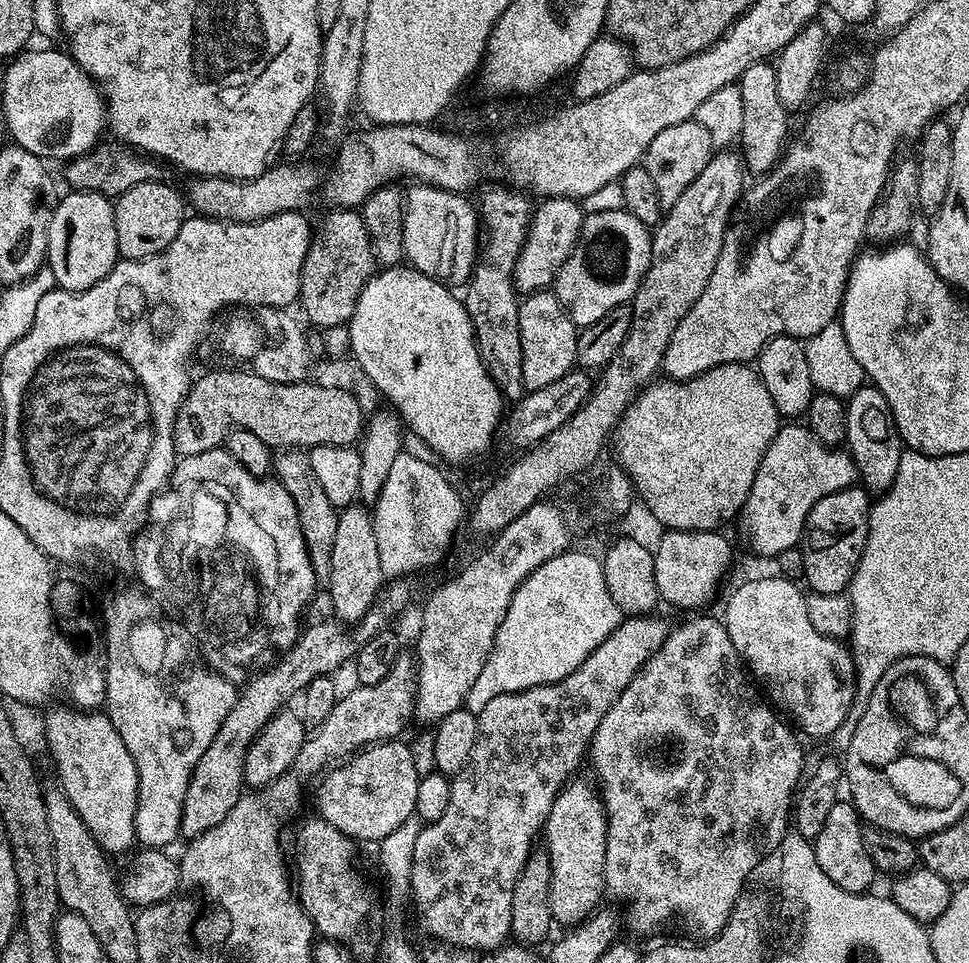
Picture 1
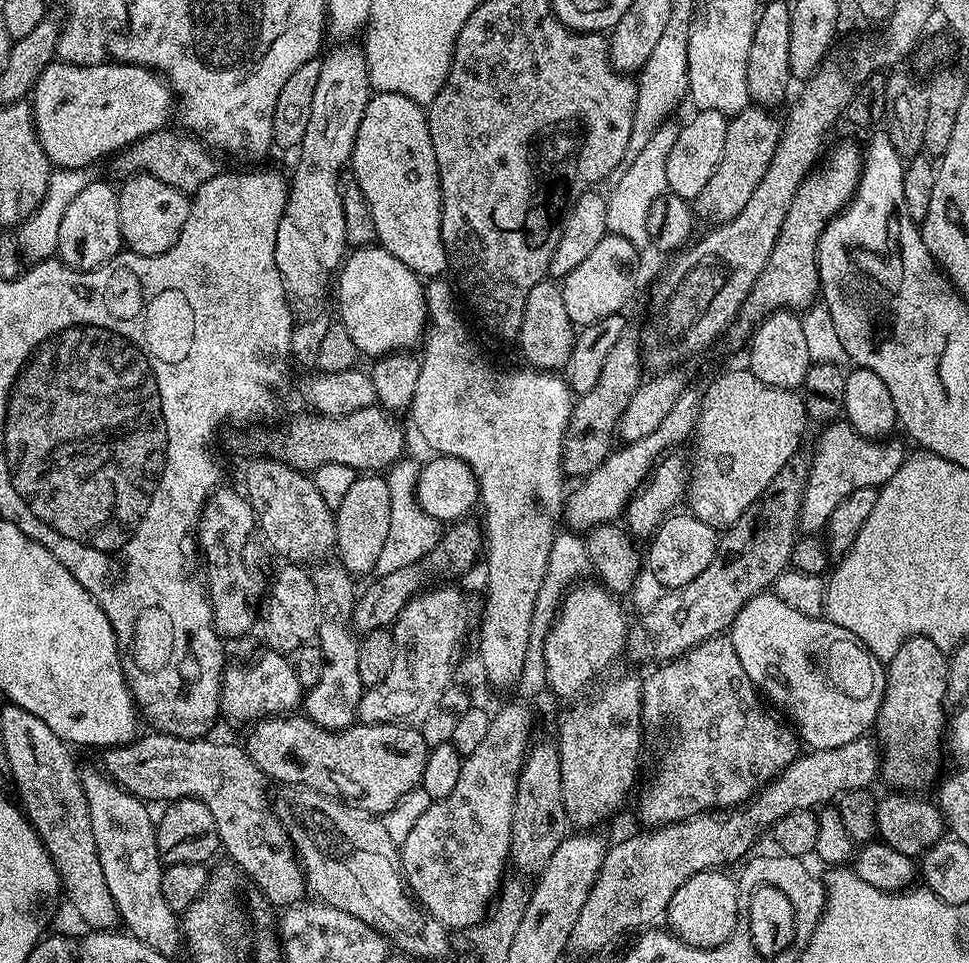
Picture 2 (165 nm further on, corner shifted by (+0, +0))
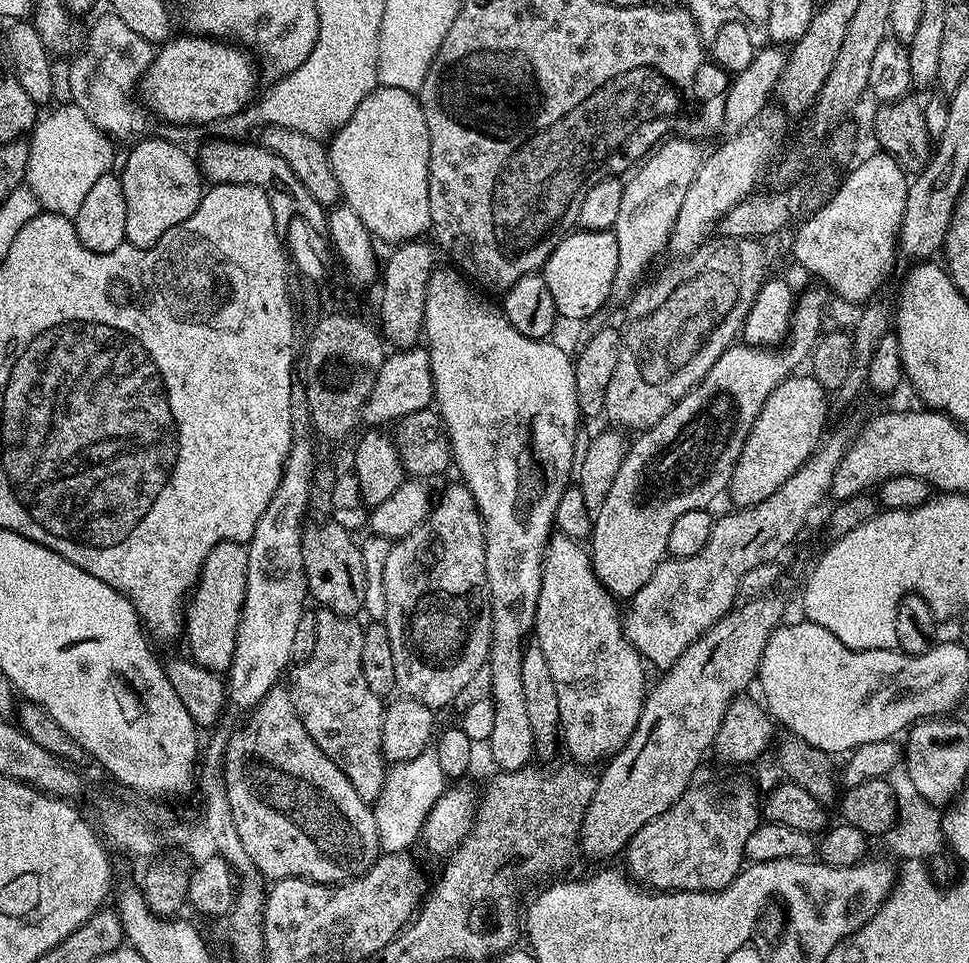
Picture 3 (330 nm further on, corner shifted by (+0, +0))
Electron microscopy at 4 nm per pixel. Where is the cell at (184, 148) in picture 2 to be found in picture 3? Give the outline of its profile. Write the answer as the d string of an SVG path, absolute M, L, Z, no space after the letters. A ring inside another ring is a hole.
M212 140L201 146L198 163L205 181L212 184L249 184L268 193L268 200L276 215L276 226L281 230L287 229L288 223L297 218L317 226L325 223L325 209L310 198L310 190L298 182L298 174L290 170L286 158L274 154L263 143L239 144L236 140Z

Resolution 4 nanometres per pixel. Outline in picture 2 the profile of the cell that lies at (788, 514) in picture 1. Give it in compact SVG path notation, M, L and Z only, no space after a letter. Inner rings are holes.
M832 422L823 429L816 453L811 453L808 466L808 481L800 507L798 528L804 534L820 534L827 529L830 514L838 510L838 504L850 498L854 490L879 489L894 474L906 459L906 451L896 438L887 442L867 440L846 422Z

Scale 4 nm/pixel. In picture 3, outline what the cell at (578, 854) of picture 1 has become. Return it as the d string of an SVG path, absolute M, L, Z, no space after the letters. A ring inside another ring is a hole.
M553 534L548 539L548 545L544 551L544 565L542 566L542 584L538 590L538 606L536 607L536 622L534 625L534 642L540 647L542 654L546 654L546 663L550 666L550 675L554 677L554 686L558 690L558 714L560 715L560 732L562 733L562 744L568 747L568 752L573 761L581 766L599 765L607 761L626 746L630 734L638 726L638 718L642 714L642 706L646 695L646 683L644 684L645 661L640 652L631 644L624 633L624 622L622 619L622 608L619 608L617 597L607 592L602 586L602 582L594 574L592 569L592 557L589 549L581 541L571 540L569 536Z

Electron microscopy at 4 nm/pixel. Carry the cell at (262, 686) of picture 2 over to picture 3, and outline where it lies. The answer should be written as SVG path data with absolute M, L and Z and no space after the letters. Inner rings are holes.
M224 541L207 555L196 587L185 607L184 636L188 638L193 664L217 674L227 673L237 640L245 602L248 551L239 541Z

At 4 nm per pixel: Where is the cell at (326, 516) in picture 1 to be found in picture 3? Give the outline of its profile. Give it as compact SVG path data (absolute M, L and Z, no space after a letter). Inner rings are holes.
M327 610L315 613L316 617L316 641L314 642L314 654L307 662L301 663L300 668L292 676L290 691L292 701L296 707L296 713L300 715L300 721L305 730L314 738L314 742L346 774L346 778L358 790L363 800L374 802L382 794L382 786L386 777L386 761L384 751L380 748L382 742L382 726L384 725L385 705L381 697L366 686L366 677L362 674L362 634L363 627L355 619L339 616Z

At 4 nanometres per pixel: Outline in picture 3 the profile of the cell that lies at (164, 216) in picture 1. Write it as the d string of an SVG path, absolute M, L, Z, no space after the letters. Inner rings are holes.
M141 139L131 145L133 148L124 160L124 169L118 172L122 194L126 194L124 239L135 248L152 248L160 241L162 234L166 234L166 230L186 222L186 218L198 210L206 191L199 163L193 153L191 156L172 140L148 139Z

